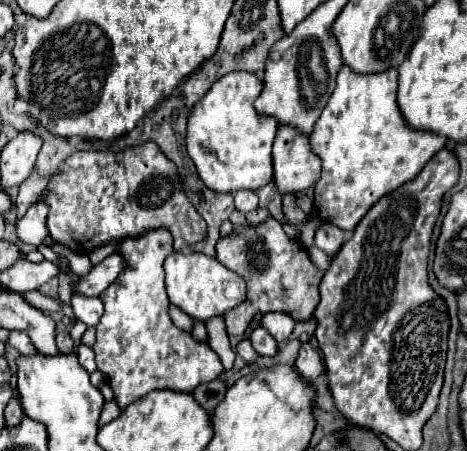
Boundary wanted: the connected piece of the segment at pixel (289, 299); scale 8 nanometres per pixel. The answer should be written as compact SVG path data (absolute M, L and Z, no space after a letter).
M268 218L256 226L248 226L246 234L244 226L236 226L230 236L218 240L216 260L240 274L248 286L246 300L224 314L230 336L242 336L256 312L286 312L294 320L308 320L320 302L318 284L322 274L310 262L304 244L300 240L288 238L282 230L282 224L274 218Z

